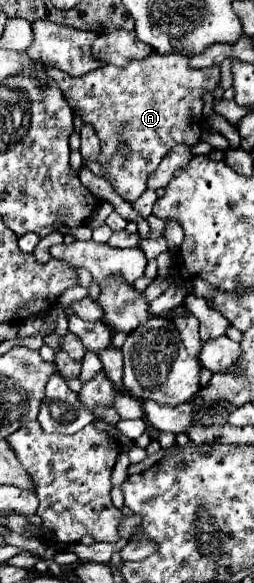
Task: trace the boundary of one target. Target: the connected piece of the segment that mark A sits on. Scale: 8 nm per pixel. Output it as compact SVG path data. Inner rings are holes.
M150 54L142 60L132 60L124 68L116 68L112 64L106 64L100 70L88 72L86 76L72 78L56 68L42 68L48 78L58 82L66 102L76 110L84 122L92 124L96 128L96 134L102 142L98 164L102 164L104 178L112 184L112 188L126 200L134 202L142 196L146 190L148 176L158 168L162 158L168 154L168 150L176 144L188 144L194 146L200 140L200 110L204 108L204 92L214 92L220 82L220 66L194 70L188 66L190 58L184 58L182 54ZM116 142L124 142L132 154L128 158L112 158L116 154Z

